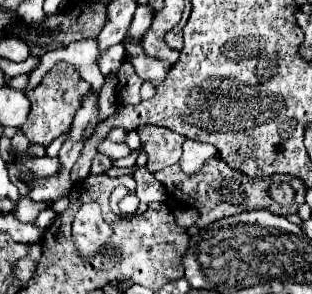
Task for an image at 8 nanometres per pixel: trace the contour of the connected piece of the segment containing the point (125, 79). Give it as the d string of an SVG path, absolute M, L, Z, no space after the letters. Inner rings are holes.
M125 61L119 69L119 83L115 87L115 93L119 97L121 103L139 103L139 89L143 85L143 79L135 73L133 65L129 61Z

